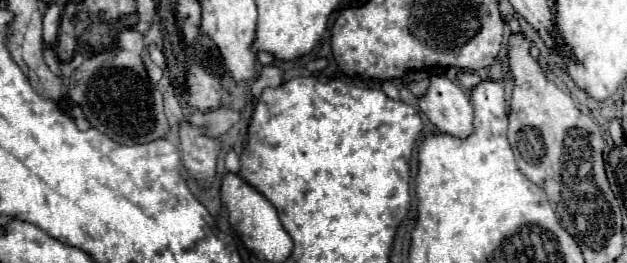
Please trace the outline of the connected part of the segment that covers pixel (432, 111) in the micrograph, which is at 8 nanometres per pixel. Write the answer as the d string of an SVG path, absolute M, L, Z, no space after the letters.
M434 75L428 91L418 99L420 111L436 125L440 133L452 137L468 137L474 131L472 103L464 91L450 79Z

